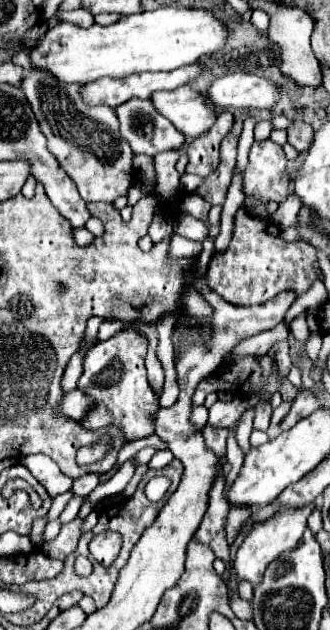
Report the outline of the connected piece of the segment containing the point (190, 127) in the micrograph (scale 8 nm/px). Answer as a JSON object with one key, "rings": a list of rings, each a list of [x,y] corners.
{"rings":[[[183,85],[175,91],[153,93],[151,101],[155,109],[187,137],[199,137],[207,133],[217,121],[215,107],[207,105],[209,101],[189,85]]]}

